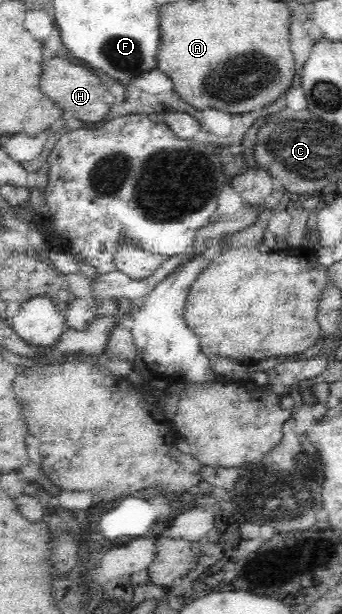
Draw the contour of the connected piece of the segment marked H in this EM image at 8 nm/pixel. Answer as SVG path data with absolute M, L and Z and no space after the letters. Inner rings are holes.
M54 57L48 59L48 68L42 72L40 88L42 92L52 98L52 100L68 114L69 117L78 119L82 122L100 122L110 112L111 99L108 89L102 83L98 76L90 74L86 68L76 66L76 62L70 59Z

